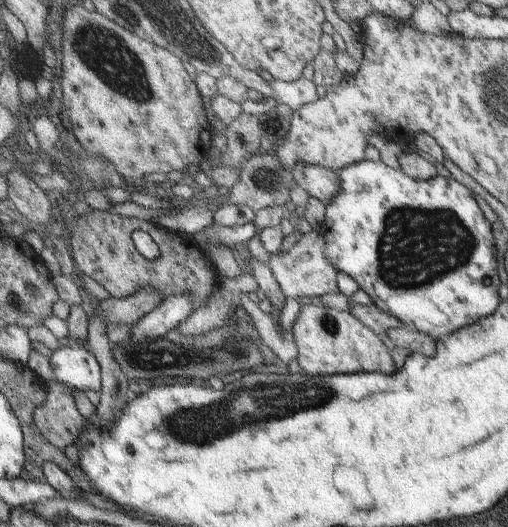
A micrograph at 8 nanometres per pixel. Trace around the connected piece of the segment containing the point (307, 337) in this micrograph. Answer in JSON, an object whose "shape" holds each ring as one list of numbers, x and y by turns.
{"shape":[[302,301,301,311,293,324,293,339,298,348,298,364,309,376,338,376,339,374,362,374,362,372,394,372,396,364,378,338,361,320,356,320,350,311,315,305]]}

